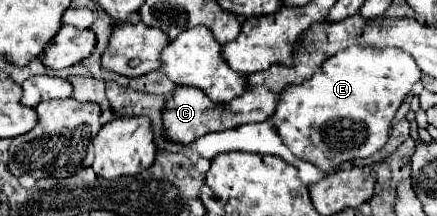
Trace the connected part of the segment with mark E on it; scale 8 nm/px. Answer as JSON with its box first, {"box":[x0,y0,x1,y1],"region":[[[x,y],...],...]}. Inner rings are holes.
{"box":[273,46,421,172],"region":[[[351,46],[335,56],[327,58],[319,72],[305,80],[303,84],[287,86],[279,94],[277,110],[273,114],[273,126],[283,140],[283,144],[299,158],[311,162],[321,172],[331,172],[335,166],[343,162],[351,162],[357,158],[369,158],[377,150],[381,150],[389,138],[389,128],[395,112],[399,110],[405,96],[411,92],[413,84],[421,80],[421,70],[417,68],[411,54],[399,48],[361,48]]]}

